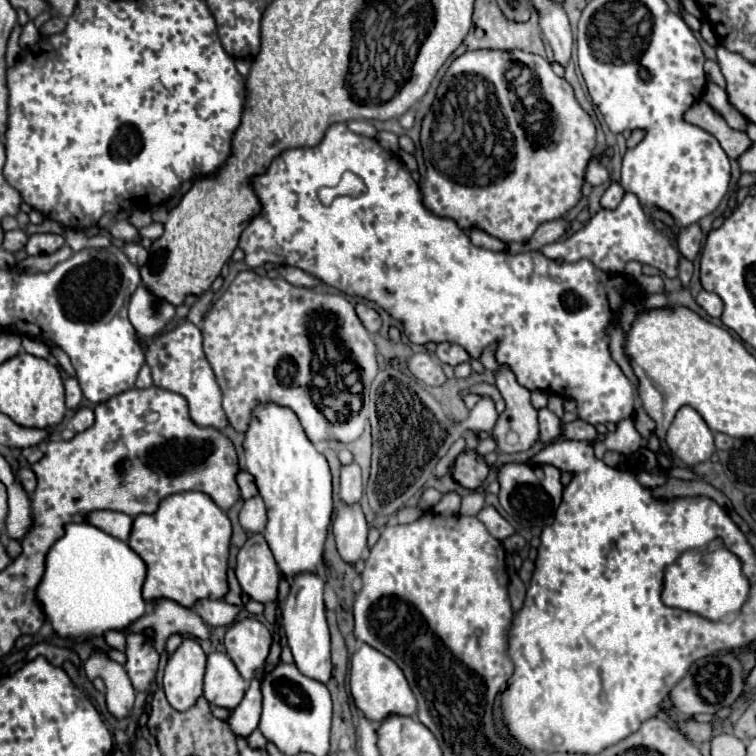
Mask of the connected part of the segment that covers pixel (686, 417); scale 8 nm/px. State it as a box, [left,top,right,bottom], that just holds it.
[667,406,715,466]

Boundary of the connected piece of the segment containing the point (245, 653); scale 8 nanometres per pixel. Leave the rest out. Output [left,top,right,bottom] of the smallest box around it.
[225,618,271,680]

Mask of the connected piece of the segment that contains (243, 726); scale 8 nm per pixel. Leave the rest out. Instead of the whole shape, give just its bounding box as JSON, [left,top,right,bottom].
[227,678,263,738]

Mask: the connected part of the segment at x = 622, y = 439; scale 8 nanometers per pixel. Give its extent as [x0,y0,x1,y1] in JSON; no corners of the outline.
[595,418,643,458]

